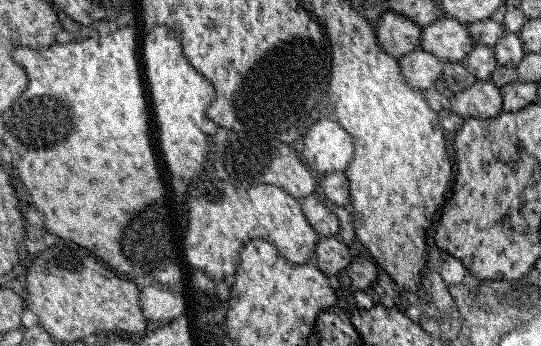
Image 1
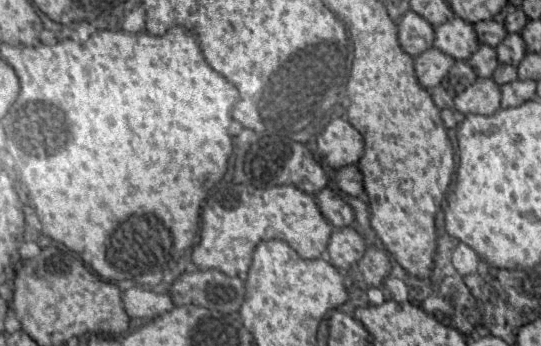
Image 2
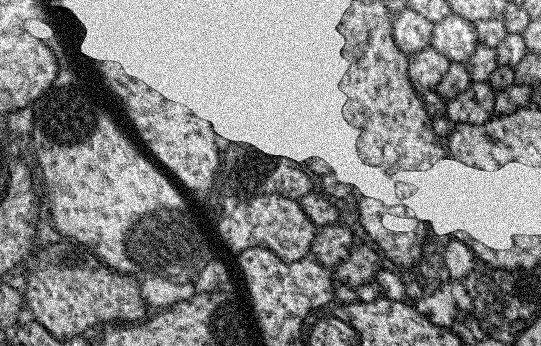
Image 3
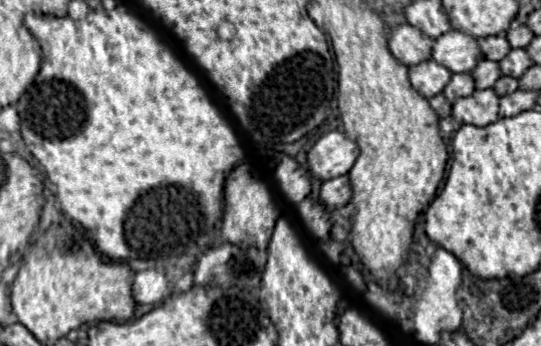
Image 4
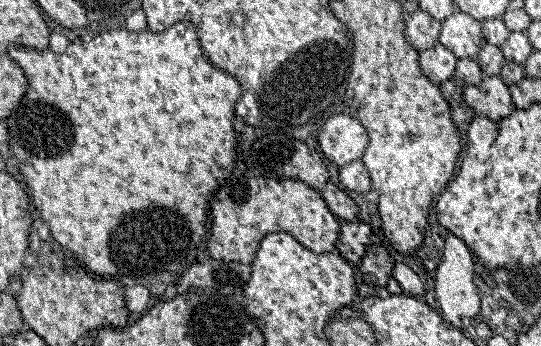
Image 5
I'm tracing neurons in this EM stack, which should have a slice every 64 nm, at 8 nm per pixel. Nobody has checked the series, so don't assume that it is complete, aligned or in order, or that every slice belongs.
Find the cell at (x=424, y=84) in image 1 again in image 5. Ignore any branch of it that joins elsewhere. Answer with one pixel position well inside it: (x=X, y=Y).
(x=439, y=63)

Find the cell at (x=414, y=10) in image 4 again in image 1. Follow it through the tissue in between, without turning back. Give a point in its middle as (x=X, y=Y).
(x=410, y=3)

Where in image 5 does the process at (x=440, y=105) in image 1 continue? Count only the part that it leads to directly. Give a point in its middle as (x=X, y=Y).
(x=453, y=93)

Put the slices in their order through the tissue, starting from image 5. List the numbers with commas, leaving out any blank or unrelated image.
5, 4, 3, 2, 1

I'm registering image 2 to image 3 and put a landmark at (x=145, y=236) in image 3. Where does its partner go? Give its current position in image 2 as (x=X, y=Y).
(x=125, y=240)

